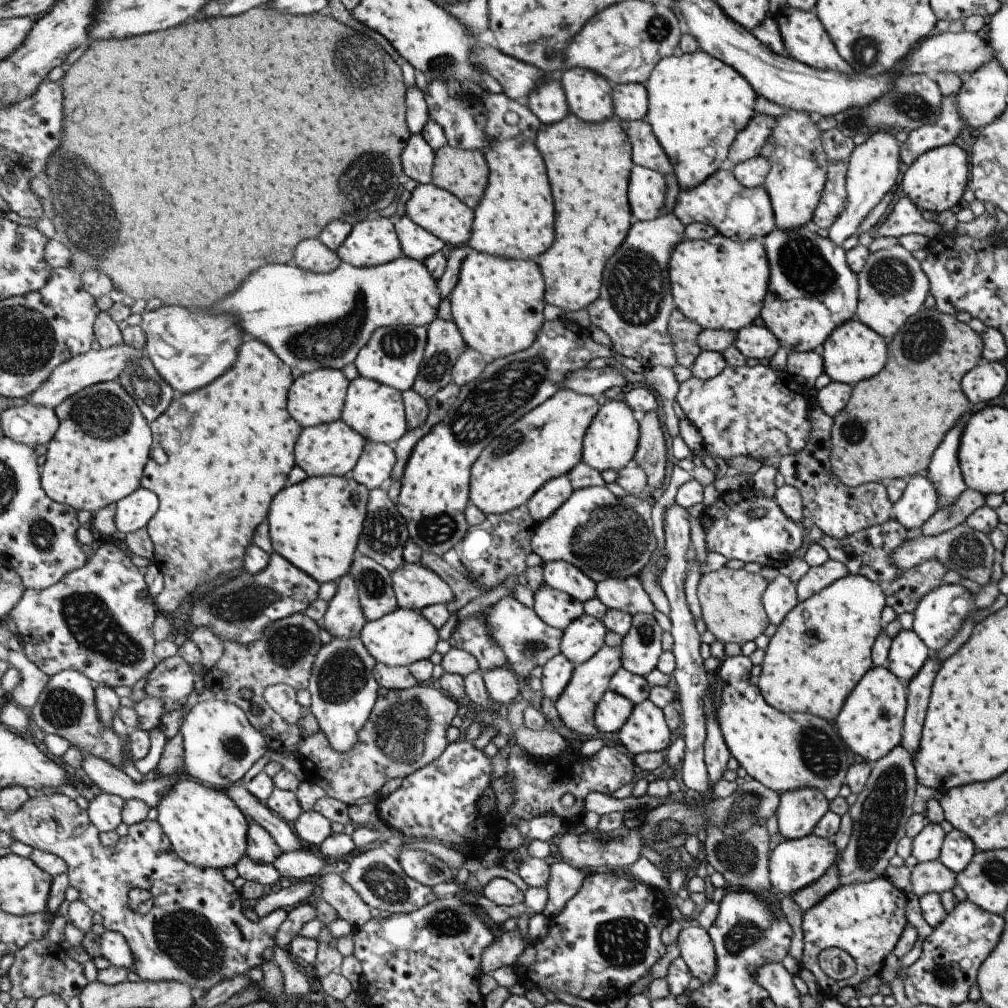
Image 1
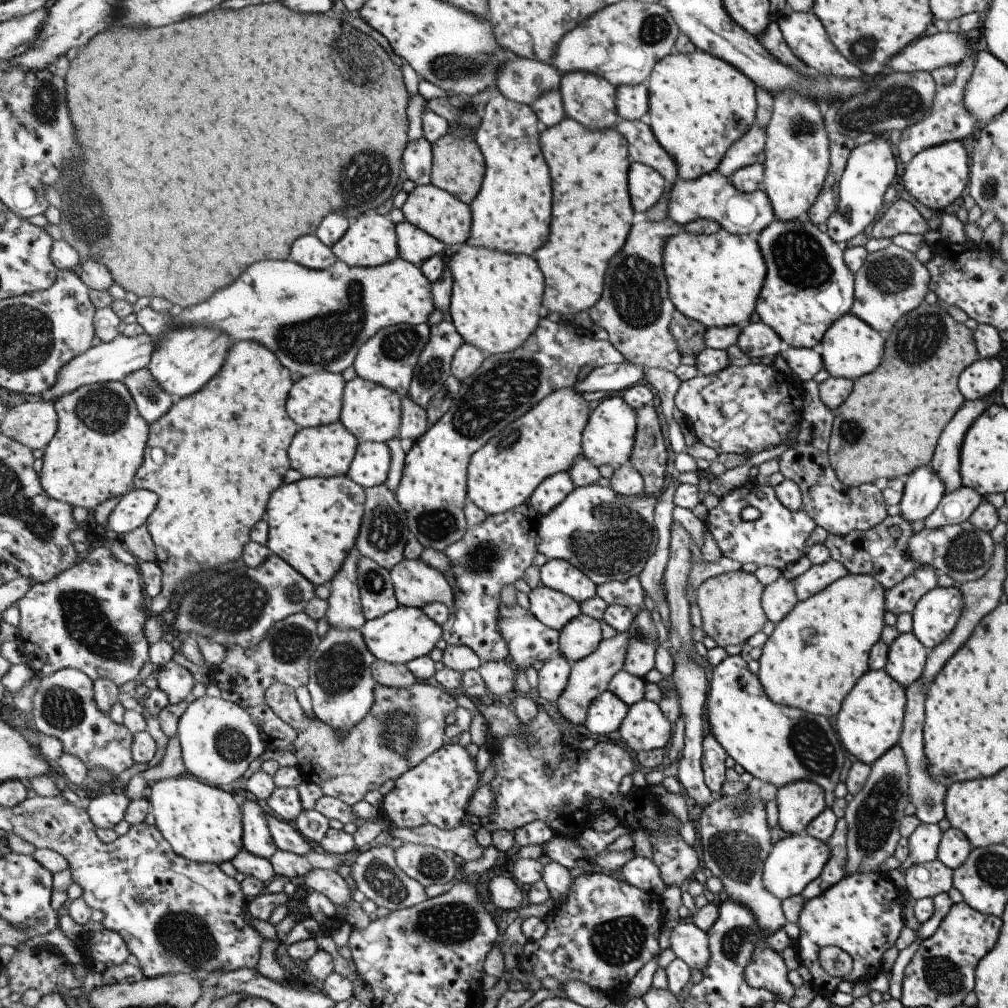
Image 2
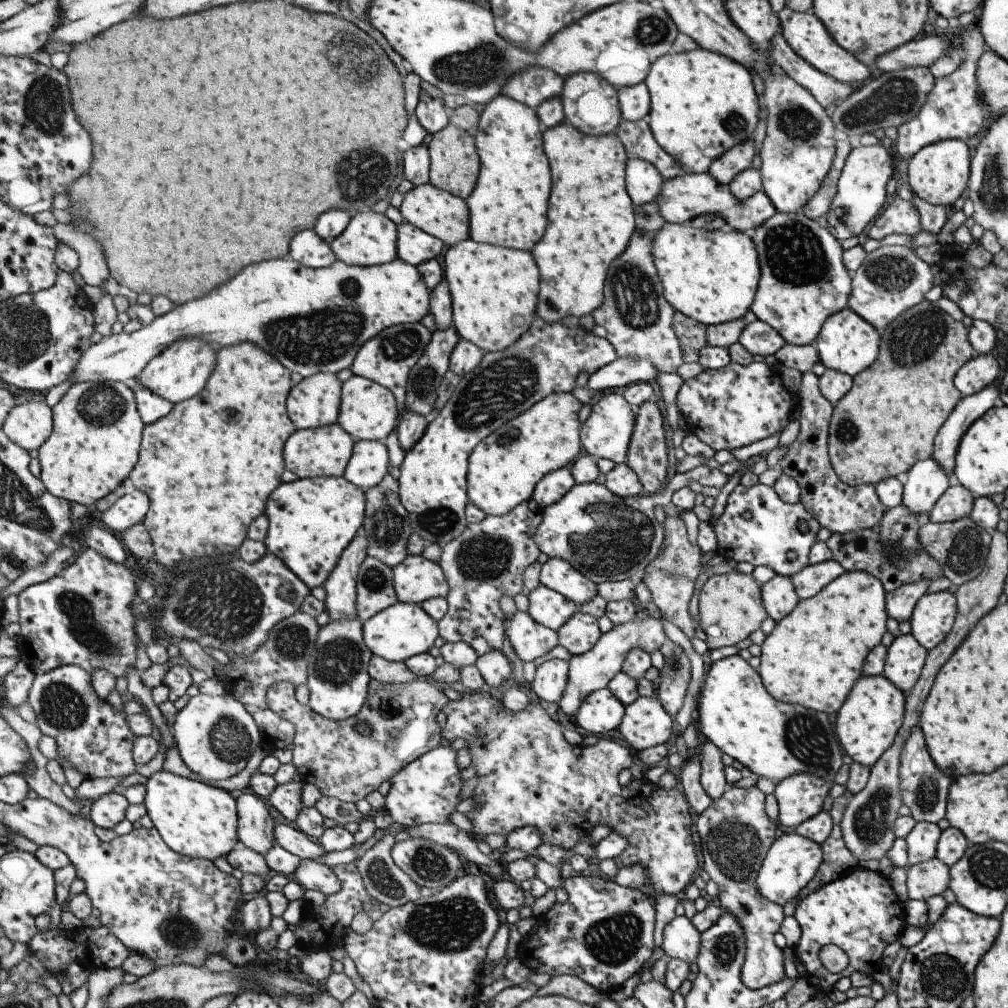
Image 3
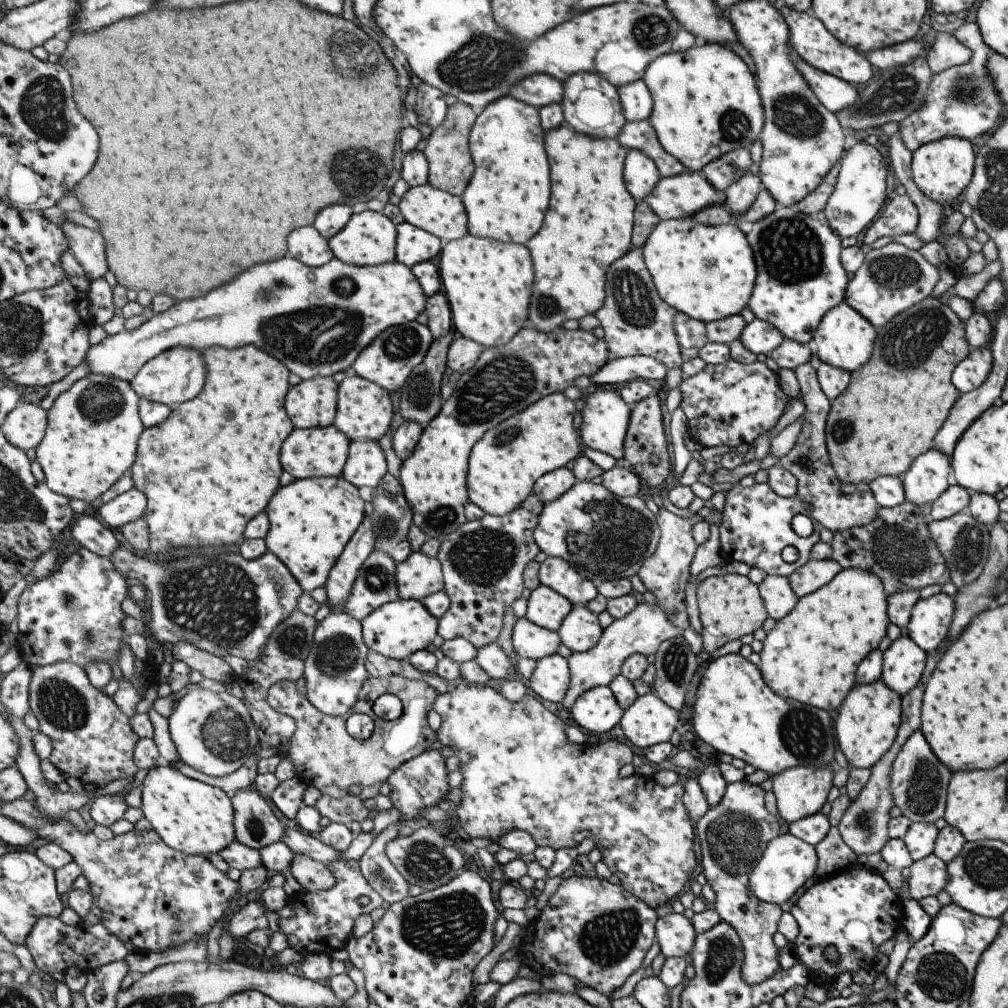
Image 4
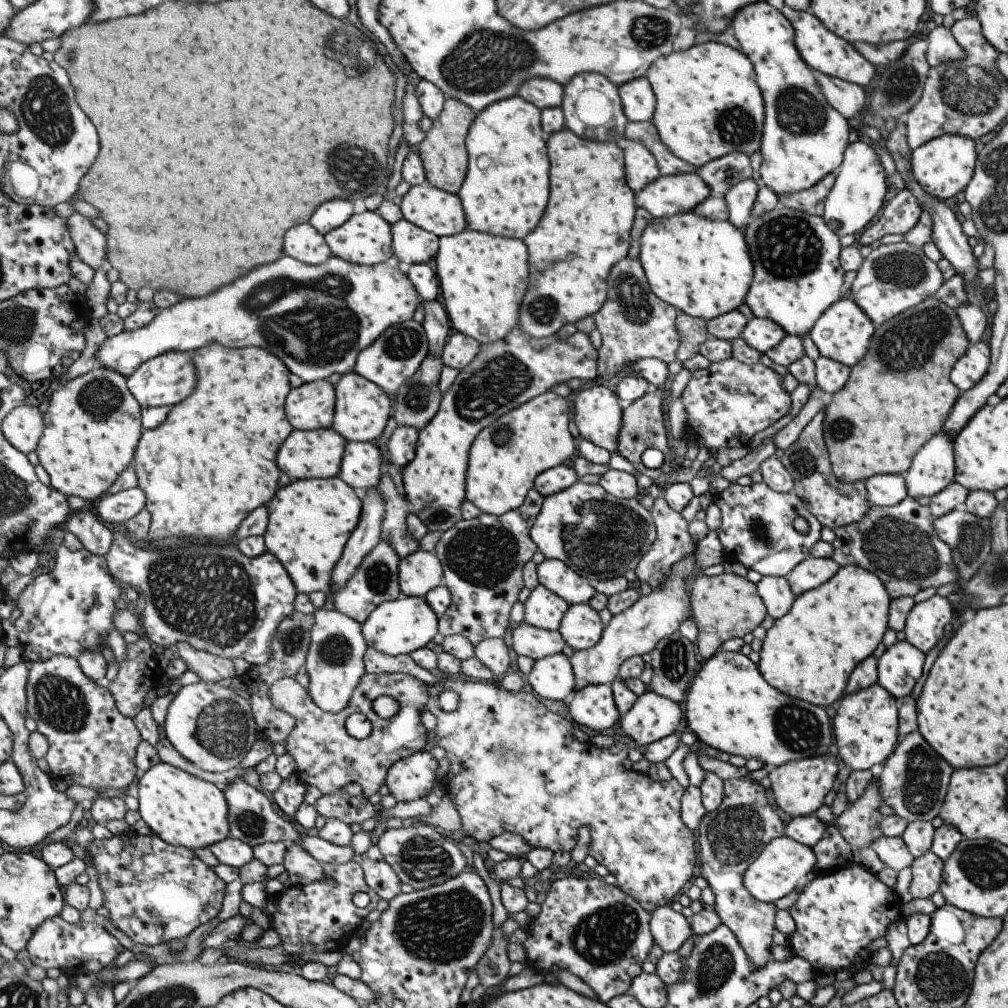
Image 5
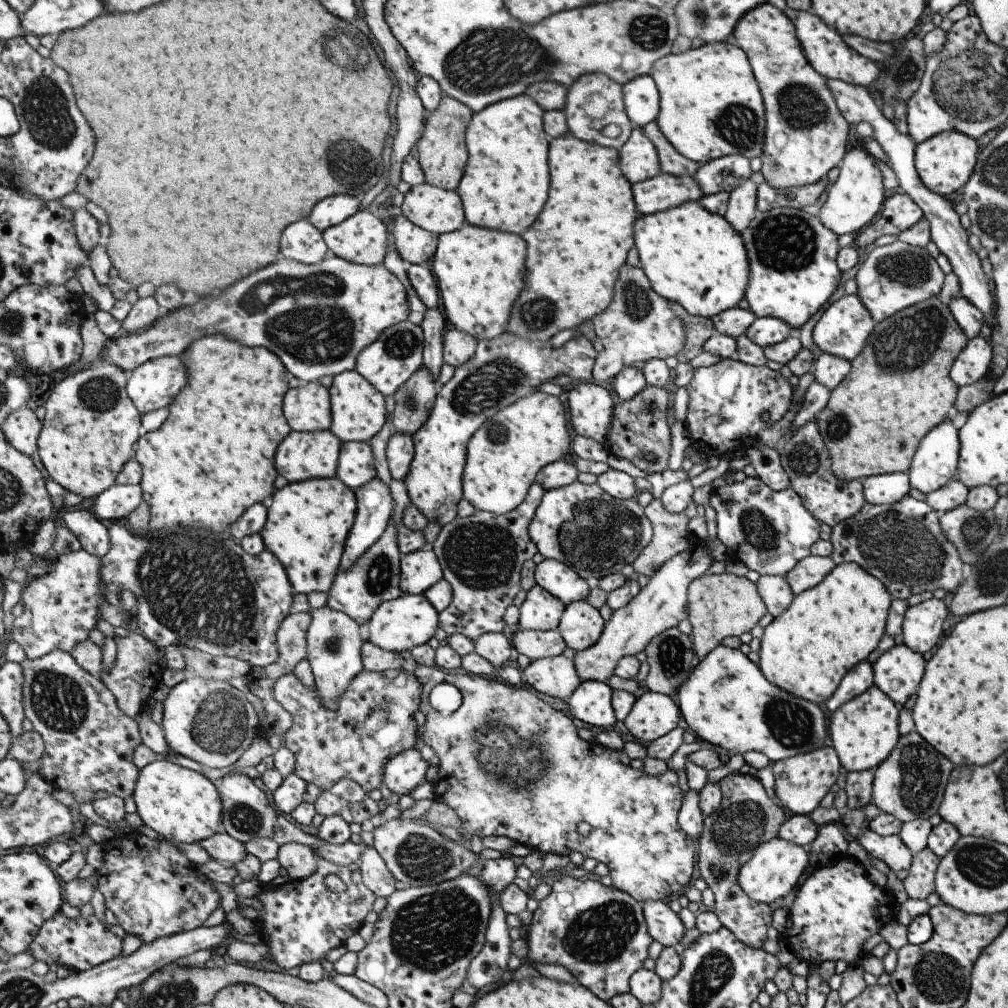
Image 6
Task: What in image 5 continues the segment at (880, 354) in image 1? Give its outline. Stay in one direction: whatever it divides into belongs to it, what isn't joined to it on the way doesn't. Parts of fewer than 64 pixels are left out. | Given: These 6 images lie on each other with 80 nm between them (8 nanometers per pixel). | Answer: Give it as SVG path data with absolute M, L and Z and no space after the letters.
M849 297L841 298L821 313L808 332L807 338L813 341L821 357L851 368L865 356L869 341L875 332L874 327L867 315Z

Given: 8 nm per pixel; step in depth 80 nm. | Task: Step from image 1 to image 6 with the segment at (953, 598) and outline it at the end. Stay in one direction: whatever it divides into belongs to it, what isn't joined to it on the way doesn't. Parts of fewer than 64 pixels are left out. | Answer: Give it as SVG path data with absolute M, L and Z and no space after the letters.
M935 597L907 607L900 632L902 643L918 653L929 652L941 638L947 612L943 601Z

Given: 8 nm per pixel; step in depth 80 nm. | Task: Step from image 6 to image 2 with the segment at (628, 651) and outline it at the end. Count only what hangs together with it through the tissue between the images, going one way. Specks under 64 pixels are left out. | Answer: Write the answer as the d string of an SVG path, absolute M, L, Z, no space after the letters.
M618 633L612 639L604 640L599 648L587 658L577 661L572 665L572 673L564 690L557 702L558 710L562 716L577 726L584 725L588 719L590 706L601 693L608 690L613 680L620 670L624 669L624 662L628 656L628 646L631 642L631 634Z

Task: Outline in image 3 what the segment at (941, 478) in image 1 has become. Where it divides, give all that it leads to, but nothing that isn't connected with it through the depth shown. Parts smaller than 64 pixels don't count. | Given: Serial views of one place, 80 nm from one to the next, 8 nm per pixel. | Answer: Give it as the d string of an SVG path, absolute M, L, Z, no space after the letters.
M993 382L971 396L961 397L940 426L934 438L931 458L944 474L951 474L954 469L955 453L962 434L986 410L993 407L993 400L997 396L997 383Z

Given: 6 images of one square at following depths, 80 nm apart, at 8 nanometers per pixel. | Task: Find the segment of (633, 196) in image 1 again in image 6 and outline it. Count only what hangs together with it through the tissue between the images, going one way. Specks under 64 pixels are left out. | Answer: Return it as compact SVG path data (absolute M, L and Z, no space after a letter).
M634 127L632 136L623 145L620 153L622 170L633 185L655 178L662 173L656 144L645 134L642 127Z

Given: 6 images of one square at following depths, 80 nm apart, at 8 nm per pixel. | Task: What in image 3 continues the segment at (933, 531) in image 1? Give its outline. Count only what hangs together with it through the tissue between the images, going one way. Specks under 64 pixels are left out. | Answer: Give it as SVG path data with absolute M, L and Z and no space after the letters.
M950 486L928 512L929 523L946 523L969 516L974 496L964 486Z

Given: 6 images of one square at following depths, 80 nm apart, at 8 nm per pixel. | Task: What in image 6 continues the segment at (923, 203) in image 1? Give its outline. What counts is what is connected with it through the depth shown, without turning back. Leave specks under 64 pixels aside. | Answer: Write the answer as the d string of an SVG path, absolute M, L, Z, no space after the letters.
M945 131L920 142L914 148L914 167L919 180L929 192L945 197L957 190L967 182L977 162L978 148L975 140L955 131Z

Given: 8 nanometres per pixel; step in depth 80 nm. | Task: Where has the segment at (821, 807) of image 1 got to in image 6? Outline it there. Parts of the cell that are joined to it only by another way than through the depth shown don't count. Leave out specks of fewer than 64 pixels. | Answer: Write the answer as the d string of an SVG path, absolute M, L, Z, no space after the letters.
M821 747L802 755L770 764L774 776L774 795L785 810L794 815L807 816L818 807L819 801L835 786L841 763L831 747Z

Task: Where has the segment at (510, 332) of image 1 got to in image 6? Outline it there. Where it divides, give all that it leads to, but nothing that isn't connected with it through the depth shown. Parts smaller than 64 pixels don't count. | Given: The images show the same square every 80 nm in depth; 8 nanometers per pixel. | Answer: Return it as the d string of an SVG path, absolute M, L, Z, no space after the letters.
M465 224L461 230L440 234L433 259L443 312L450 326L473 335L479 342L500 337L526 285L528 242L524 237Z

